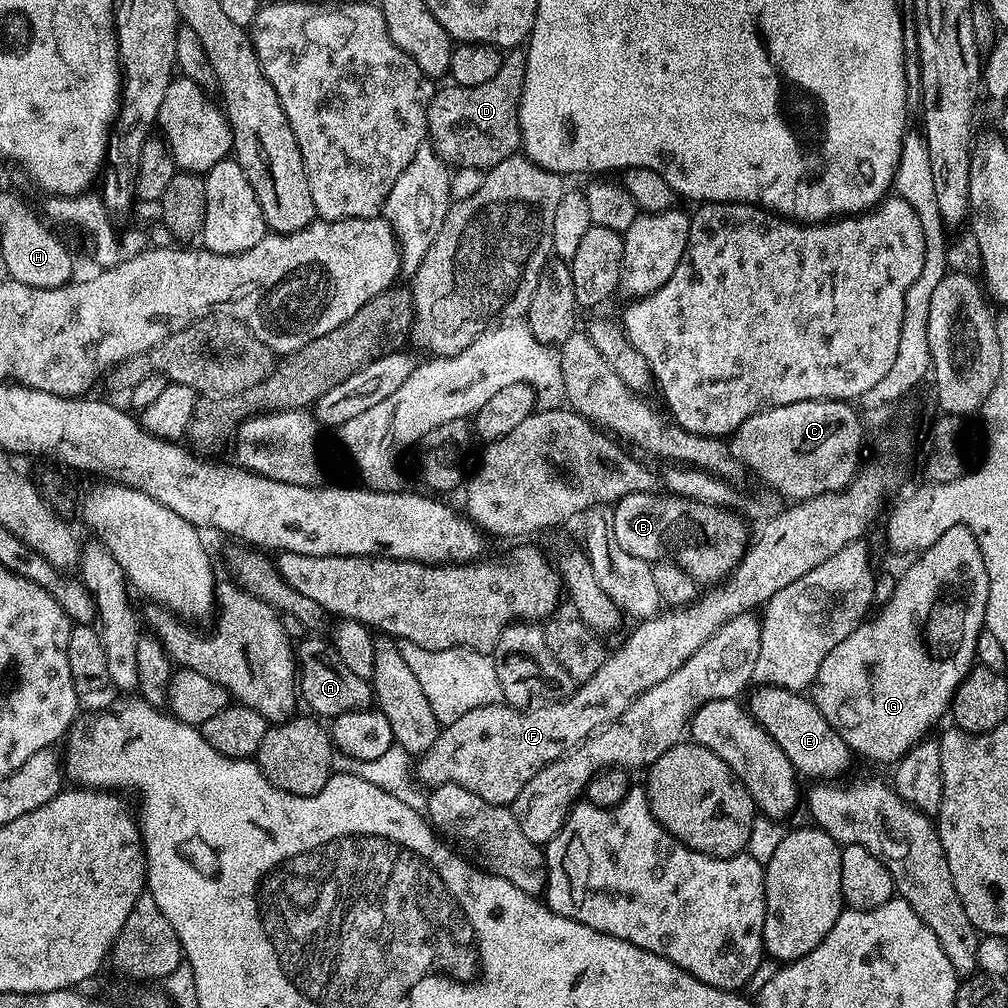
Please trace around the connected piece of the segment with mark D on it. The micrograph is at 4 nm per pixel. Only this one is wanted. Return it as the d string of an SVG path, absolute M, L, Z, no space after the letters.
M512 50L503 57L497 73L489 81L481 84L462 86L449 83L449 88L440 88L426 104L426 136L432 151L437 152L441 160L456 164L484 164L491 166L507 156L517 155L520 148L520 127L516 121L516 106L520 94L520 85L524 78L524 57L519 51Z

